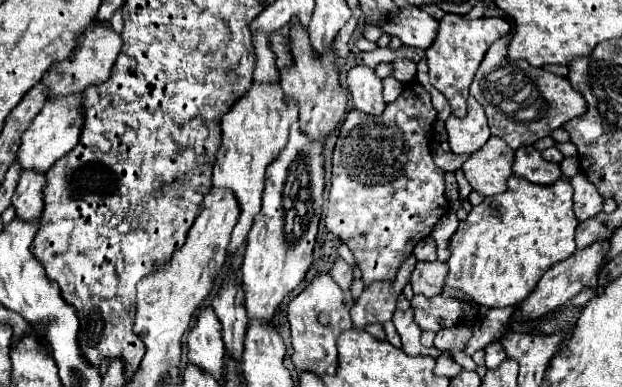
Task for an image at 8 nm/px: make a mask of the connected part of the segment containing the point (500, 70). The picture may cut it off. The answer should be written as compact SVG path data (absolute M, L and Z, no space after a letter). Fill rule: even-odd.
M510 36L496 40L488 48L474 82L470 84L470 96L482 104L490 132L500 136L512 150L518 150L520 146L530 146L548 136L548 132L564 126L568 120L582 116L586 112L586 100L570 86L568 78L560 78L542 68L532 68L524 60L508 60L508 42Z

